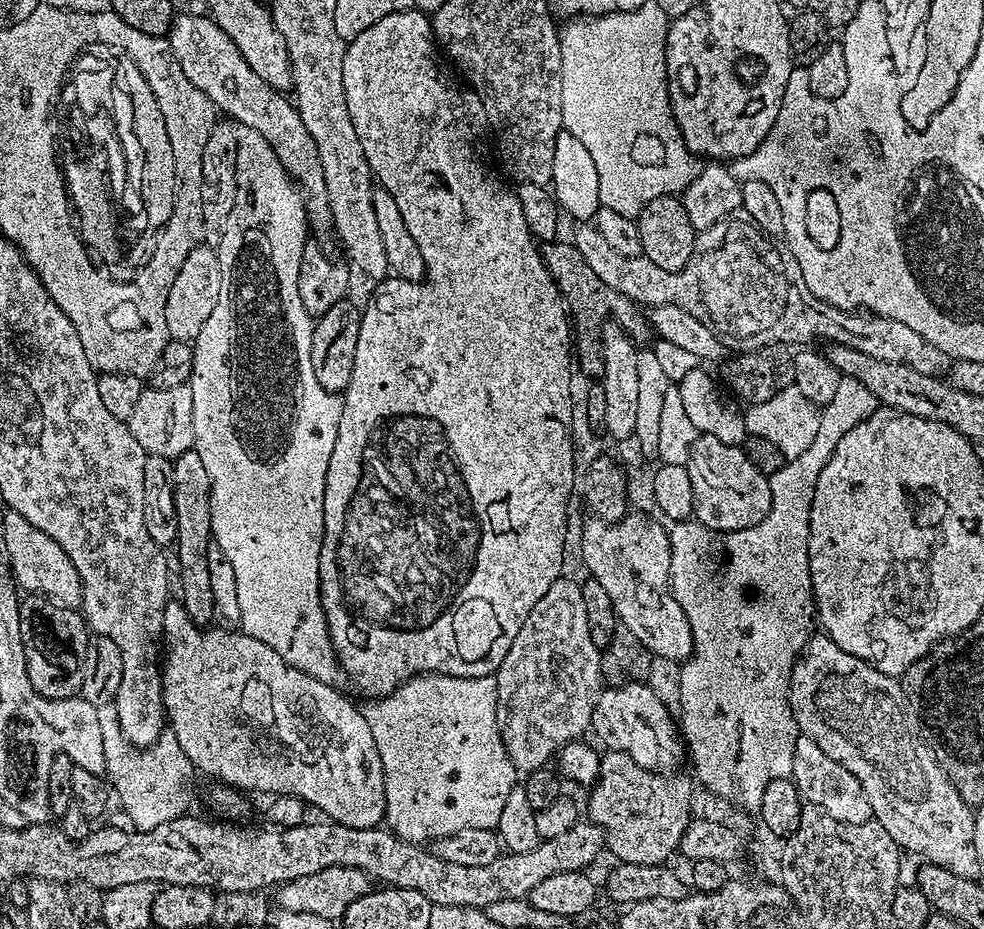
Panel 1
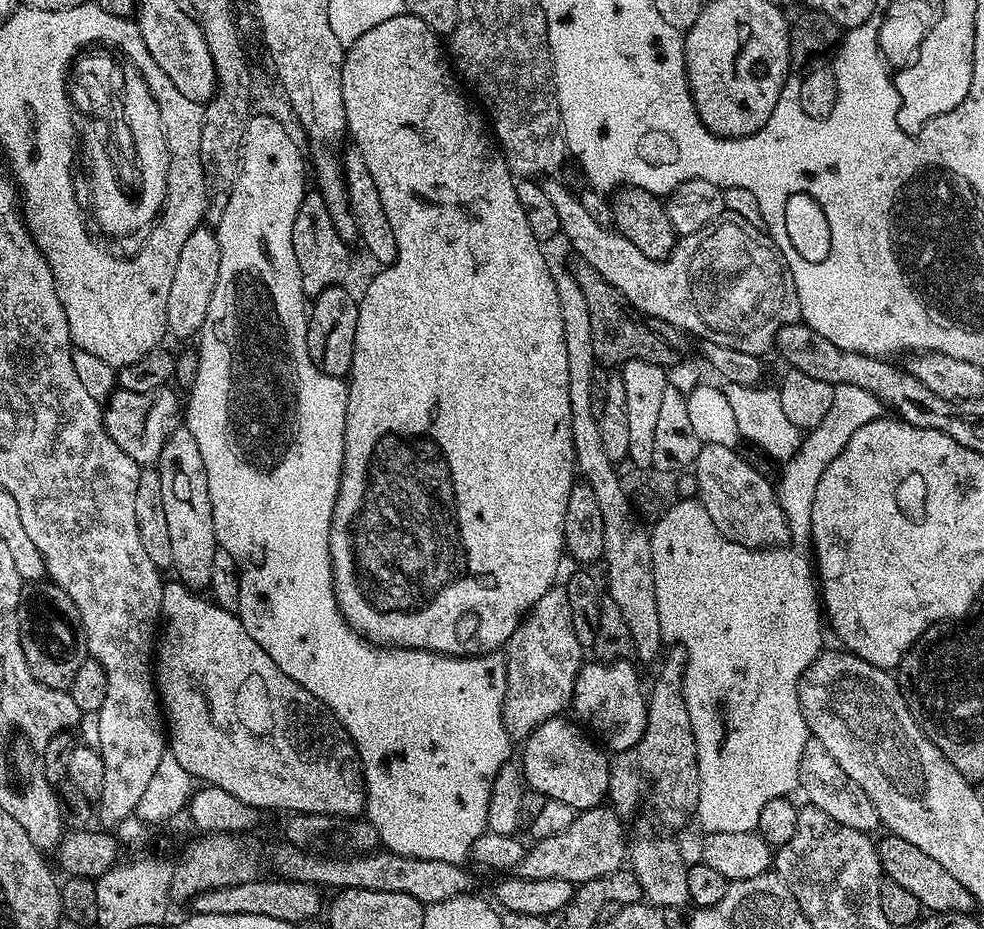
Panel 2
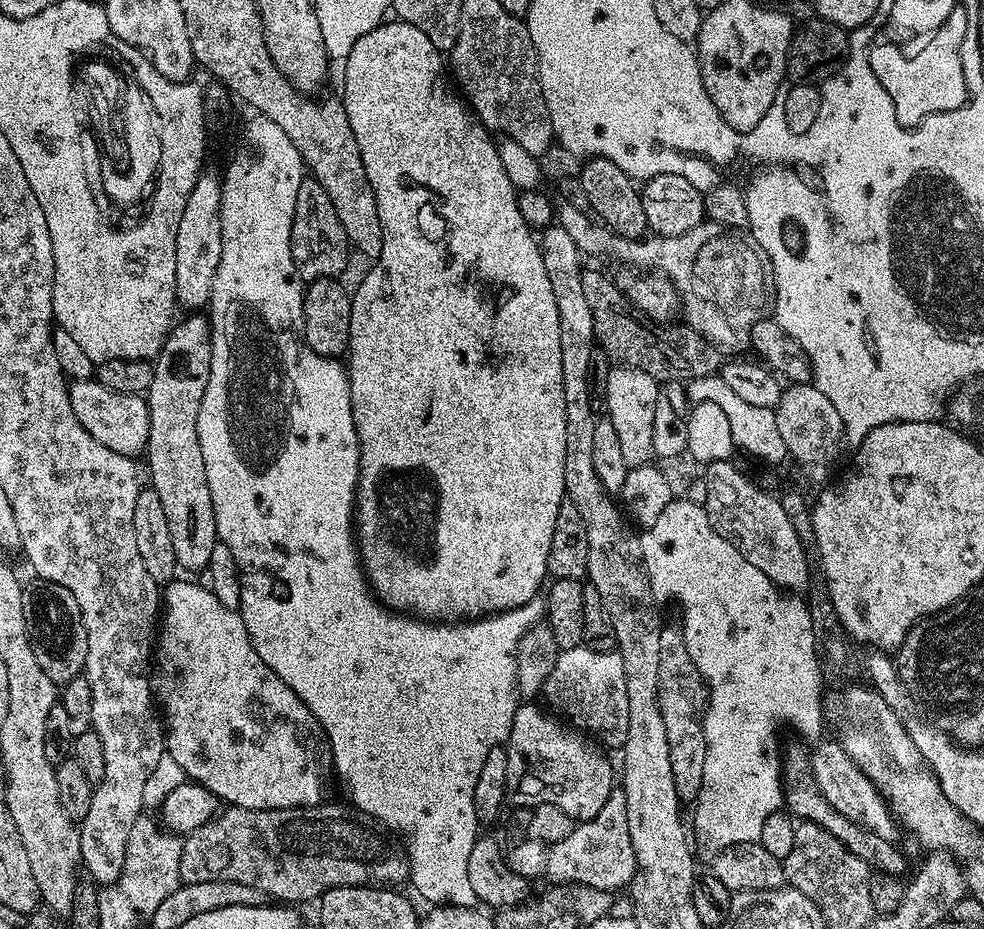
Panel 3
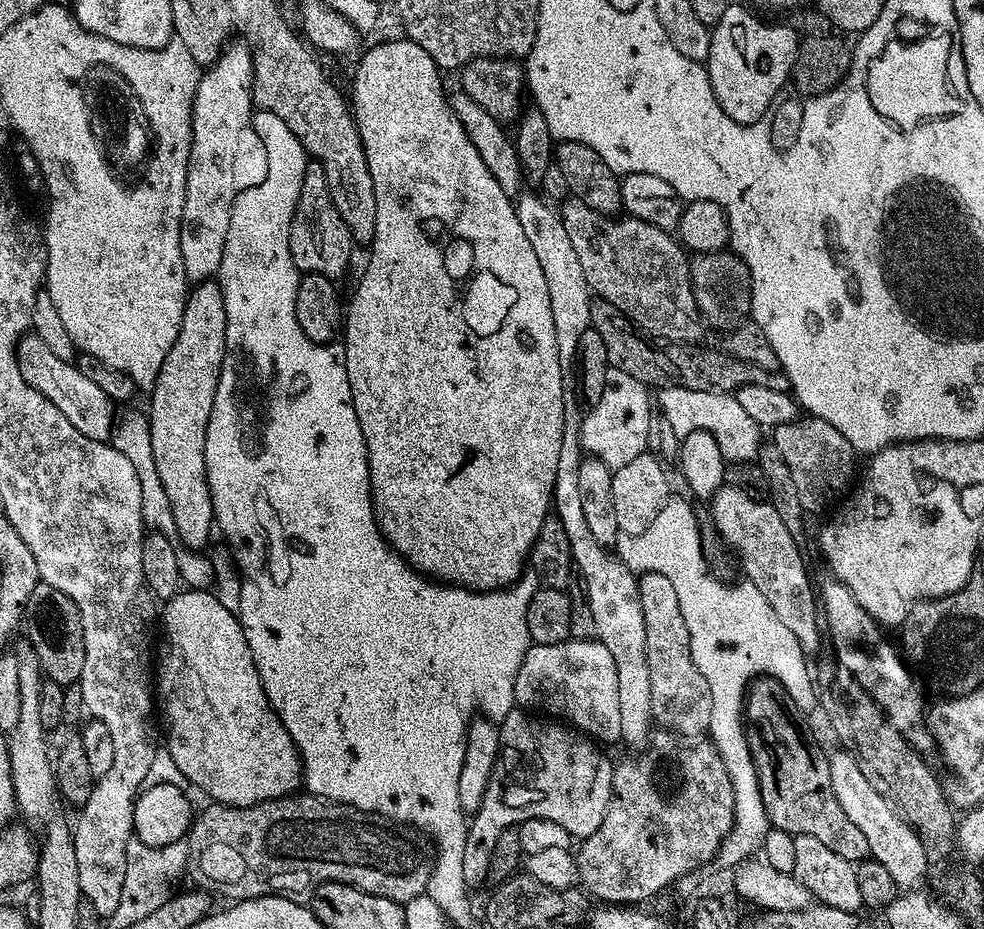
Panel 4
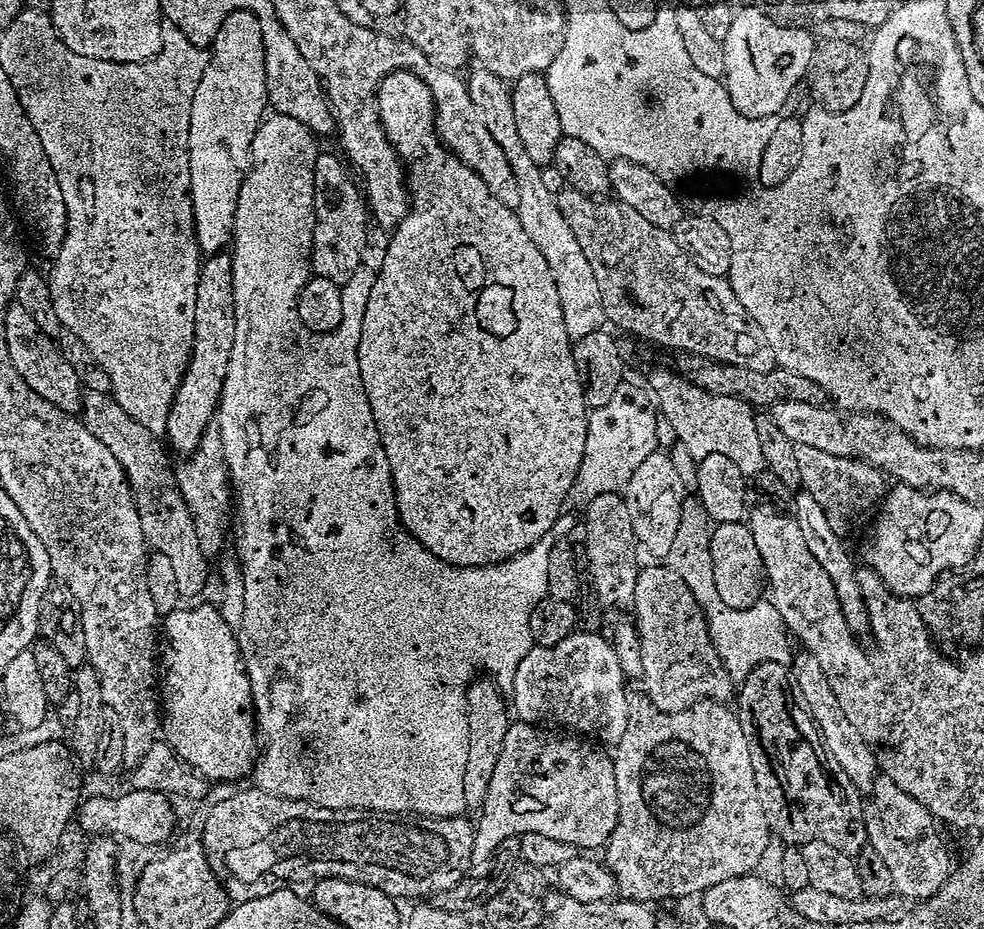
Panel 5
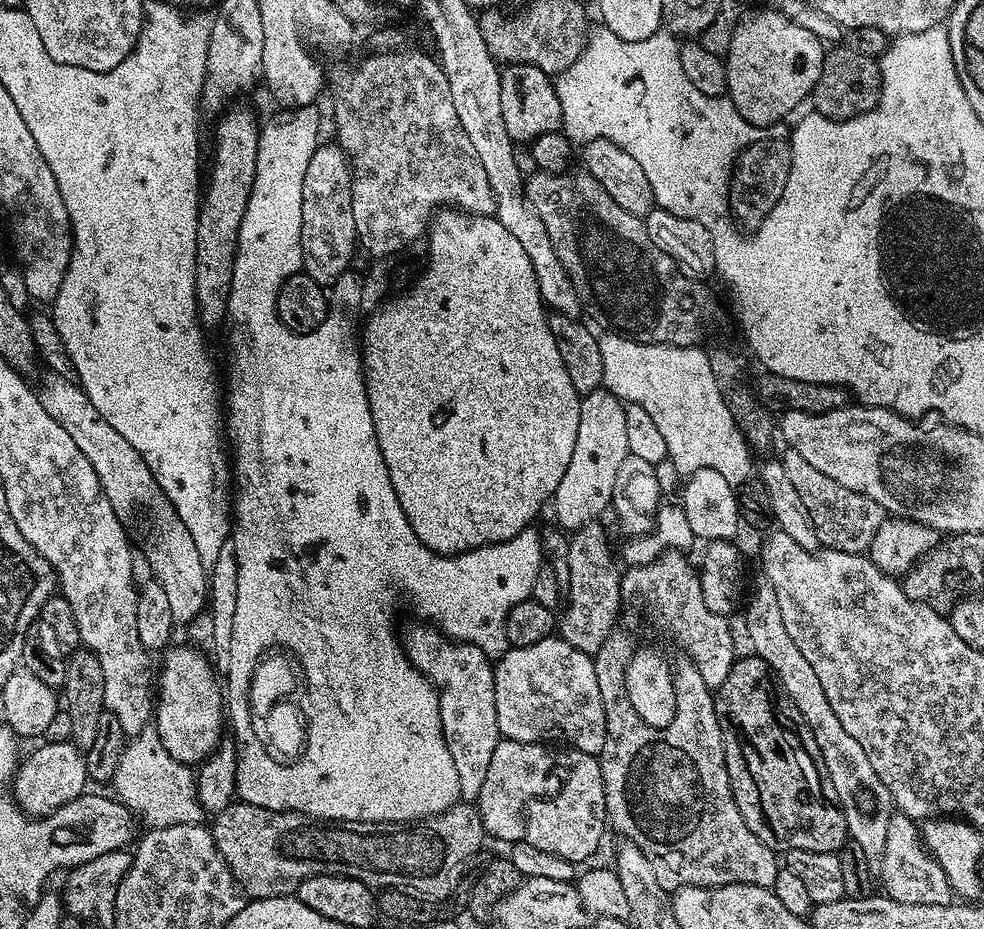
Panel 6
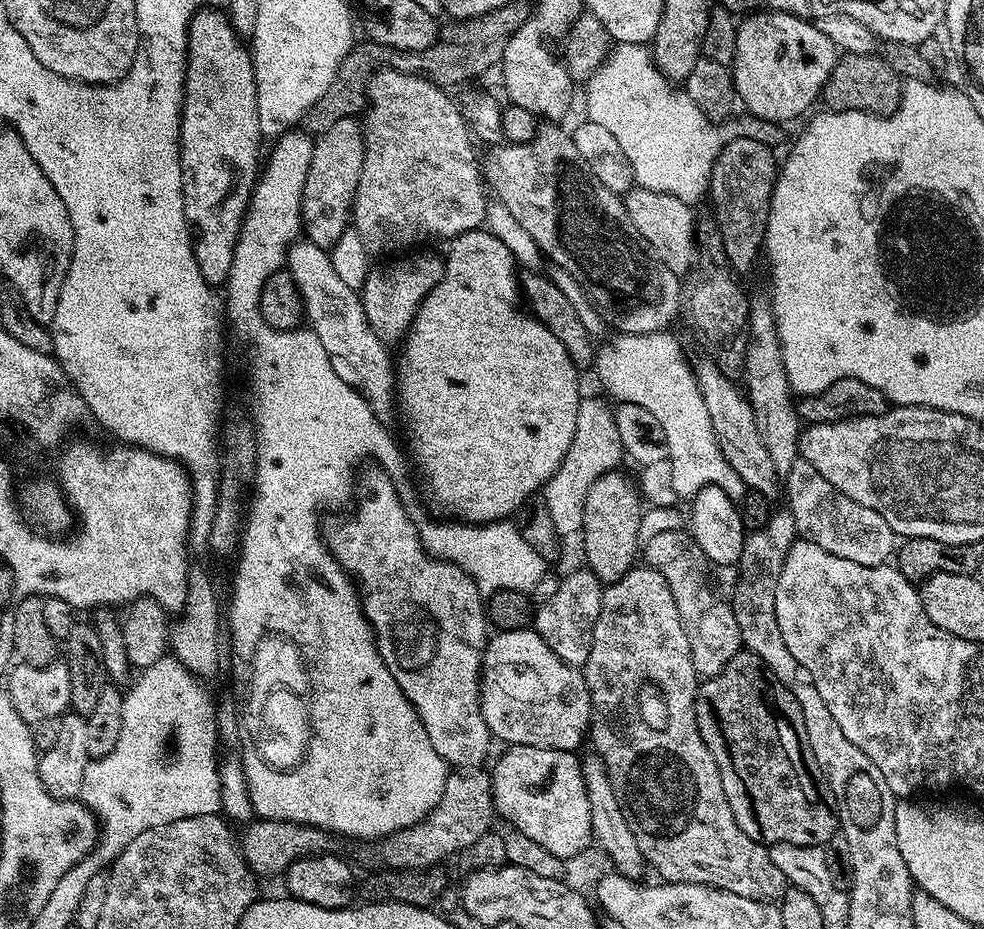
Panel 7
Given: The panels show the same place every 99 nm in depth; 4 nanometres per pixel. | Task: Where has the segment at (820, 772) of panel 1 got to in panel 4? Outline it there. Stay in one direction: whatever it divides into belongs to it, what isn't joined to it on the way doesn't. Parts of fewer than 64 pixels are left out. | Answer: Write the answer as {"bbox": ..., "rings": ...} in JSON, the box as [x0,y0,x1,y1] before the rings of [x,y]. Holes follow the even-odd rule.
{"bbox":[828,751,926,882],"rings":[[[833,751],[828,762],[834,798],[838,798],[838,806],[842,806],[846,818],[850,818],[850,822],[854,822],[858,830],[862,830],[866,842],[870,842],[871,859],[882,862],[882,866],[886,866],[886,871],[897,882],[921,879],[925,875],[926,855],[912,825],[901,819],[897,809],[886,798],[882,798],[882,794],[878,794],[878,790],[874,790],[870,782],[866,782],[866,774],[858,770],[858,762],[849,752]]]}

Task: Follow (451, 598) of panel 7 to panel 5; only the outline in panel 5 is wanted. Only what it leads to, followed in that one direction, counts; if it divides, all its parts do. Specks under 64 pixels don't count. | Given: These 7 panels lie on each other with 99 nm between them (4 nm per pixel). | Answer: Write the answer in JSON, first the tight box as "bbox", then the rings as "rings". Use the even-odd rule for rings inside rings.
{"bbox":[464,678,510,809],"rings":[[[476,678],[468,685],[464,697],[464,718],[468,727],[468,749],[464,770],[464,802],[469,809],[479,809],[486,794],[494,764],[498,760],[502,740],[510,723],[510,712],[506,700],[500,697],[496,687],[489,679]]]}

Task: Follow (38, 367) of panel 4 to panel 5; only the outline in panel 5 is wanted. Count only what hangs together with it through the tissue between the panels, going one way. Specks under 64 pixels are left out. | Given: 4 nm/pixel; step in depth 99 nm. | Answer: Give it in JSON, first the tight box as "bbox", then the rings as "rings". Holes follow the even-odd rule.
{"bbox":[6,306,82,409],"rings":[[[20,306],[9,307],[6,327],[10,362],[14,370],[18,370],[22,382],[26,382],[28,389],[38,394],[38,398],[45,404],[51,404],[57,409],[72,408],[76,403],[77,407],[82,400],[80,378],[75,376],[74,370],[58,351],[57,346],[55,348],[52,345],[55,344],[53,337],[45,336],[31,316]]]}

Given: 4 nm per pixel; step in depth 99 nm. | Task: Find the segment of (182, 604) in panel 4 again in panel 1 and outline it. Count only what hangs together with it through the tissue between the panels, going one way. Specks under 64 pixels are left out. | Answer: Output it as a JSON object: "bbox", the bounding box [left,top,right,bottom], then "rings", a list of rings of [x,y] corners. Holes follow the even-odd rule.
{"bbox":[162,599,386,828],"rings":[[[169,599],[164,608],[164,635],[162,637],[162,691],[164,693],[164,711],[167,723],[177,735],[179,751],[185,761],[190,760],[198,769],[218,776],[225,785],[238,790],[253,788],[256,792],[268,792],[277,796],[299,796],[305,805],[316,807],[325,812],[327,819],[333,824],[350,826],[351,828],[375,828],[384,820],[386,810],[386,786],[382,758],[378,758],[378,746],[374,742],[374,734],[370,732],[370,722],[366,722],[363,711],[352,705],[348,696],[339,692],[339,687],[322,682],[294,666],[290,666],[266,642],[258,642],[258,638],[250,638],[242,630],[201,627],[190,618],[183,603],[179,599]]]}

